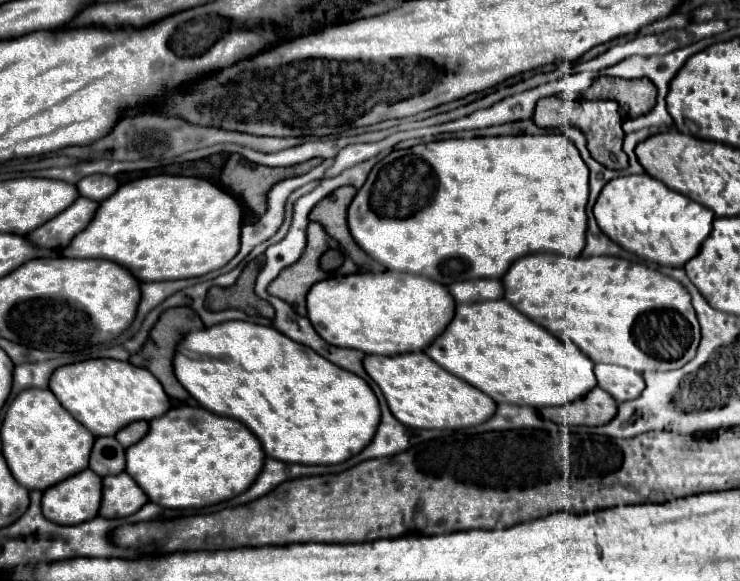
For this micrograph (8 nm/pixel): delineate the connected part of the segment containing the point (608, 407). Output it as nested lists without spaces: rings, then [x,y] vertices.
[[[596,387],[568,405],[542,407],[540,415],[550,421],[558,421],[558,415],[560,415],[562,425],[566,423],[568,425],[604,425],[616,415],[616,411],[618,411],[616,399],[604,393],[604,389]]]

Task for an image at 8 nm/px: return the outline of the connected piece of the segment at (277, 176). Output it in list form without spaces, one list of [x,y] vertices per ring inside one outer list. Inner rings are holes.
[[[230,157],[220,173],[220,183],[230,195],[242,199],[256,215],[262,215],[266,209],[266,191],[272,189],[272,185],[276,185],[282,179],[308,173],[312,167],[320,163],[322,159],[310,159],[306,163],[284,169],[252,165],[240,157]]]

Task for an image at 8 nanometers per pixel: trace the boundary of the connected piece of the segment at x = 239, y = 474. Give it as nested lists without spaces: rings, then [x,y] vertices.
[[[180,405],[152,419],[148,435],[126,449],[126,473],[152,503],[170,509],[198,509],[244,493],[256,481],[264,457],[260,441],[240,421],[214,415],[204,407]]]

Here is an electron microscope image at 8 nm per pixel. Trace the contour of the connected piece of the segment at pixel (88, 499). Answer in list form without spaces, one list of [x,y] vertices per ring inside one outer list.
[[[84,469],[42,495],[42,513],[50,521],[88,521],[98,515],[102,479]]]

